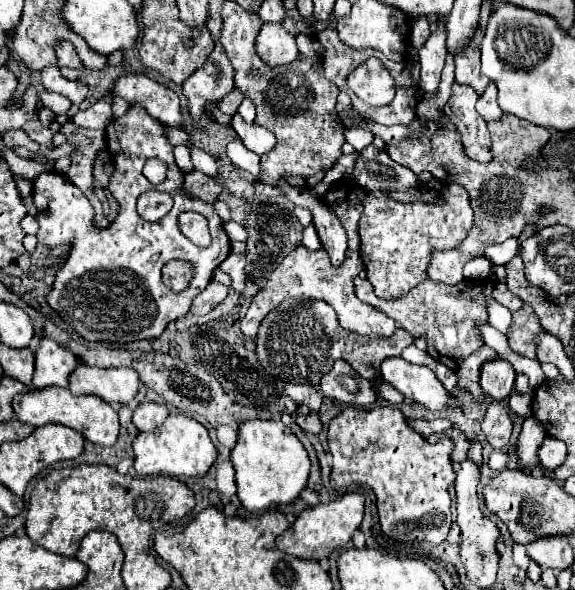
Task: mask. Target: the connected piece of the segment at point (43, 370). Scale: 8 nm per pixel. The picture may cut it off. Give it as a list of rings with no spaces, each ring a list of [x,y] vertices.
[[[41,339],[35,351],[35,375],[31,387],[69,387],[69,377],[77,365],[79,361],[69,349],[59,347],[51,339]]]

